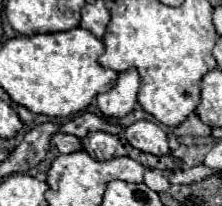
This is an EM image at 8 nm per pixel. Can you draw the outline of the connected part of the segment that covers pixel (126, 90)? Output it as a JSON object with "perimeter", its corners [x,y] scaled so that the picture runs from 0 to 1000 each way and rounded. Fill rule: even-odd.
{"perimeter":[[[577,330],[559,350],[541,350],[523,417],[486,447],[441,456],[450,544],[495,573],[568,563],[613,515],[622,417],[631,417],[631,388],[622,388],[613,330]]]}

